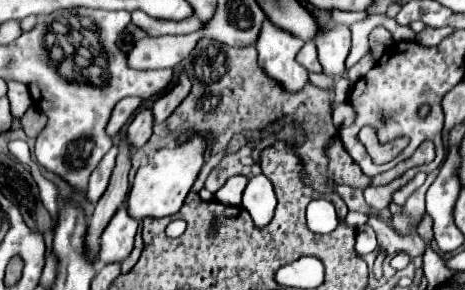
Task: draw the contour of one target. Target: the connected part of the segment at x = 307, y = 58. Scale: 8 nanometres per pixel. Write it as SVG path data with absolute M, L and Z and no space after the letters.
M313 42L305 44L305 46L299 50L297 62L301 62L307 72L321 72L321 64L319 64L319 60L317 60L317 48L315 48Z

